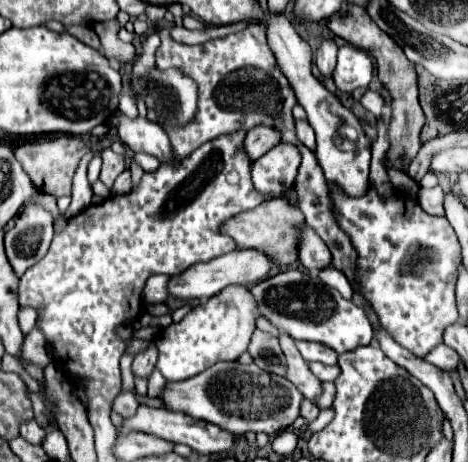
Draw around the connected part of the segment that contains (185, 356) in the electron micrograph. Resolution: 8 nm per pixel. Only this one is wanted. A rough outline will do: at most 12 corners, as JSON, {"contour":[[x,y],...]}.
{"contour":[[227,288],[155,338],[167,382],[237,360],[257,304]]}

